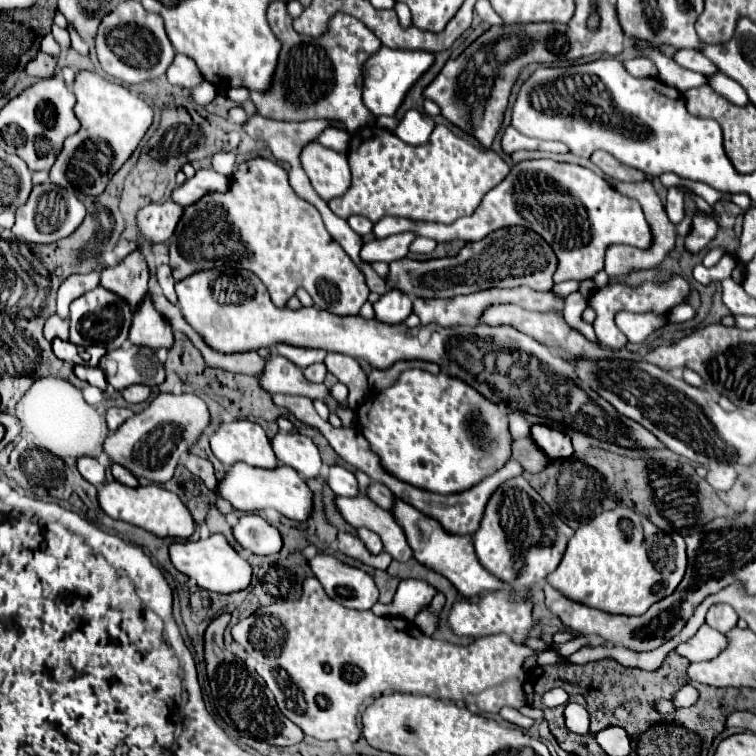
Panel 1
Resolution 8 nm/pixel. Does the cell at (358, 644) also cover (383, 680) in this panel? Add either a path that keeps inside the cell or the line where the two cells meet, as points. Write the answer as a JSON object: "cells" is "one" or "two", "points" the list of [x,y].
{"cells":"one","points":[[377,660]]}

